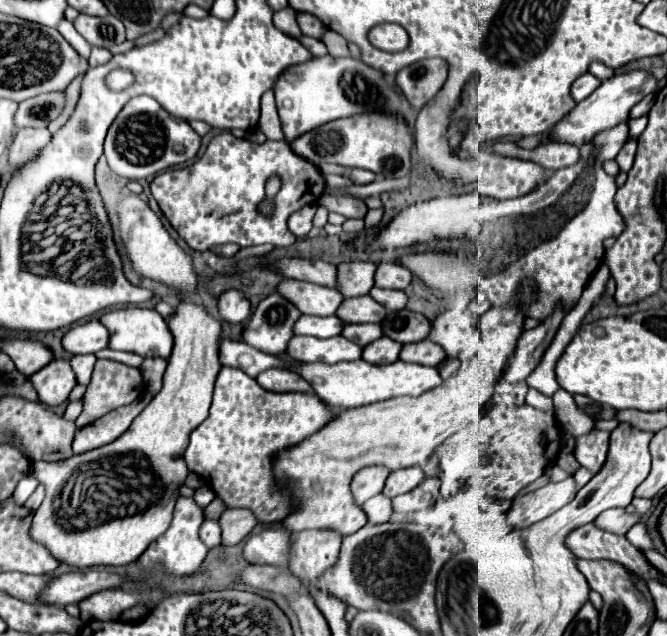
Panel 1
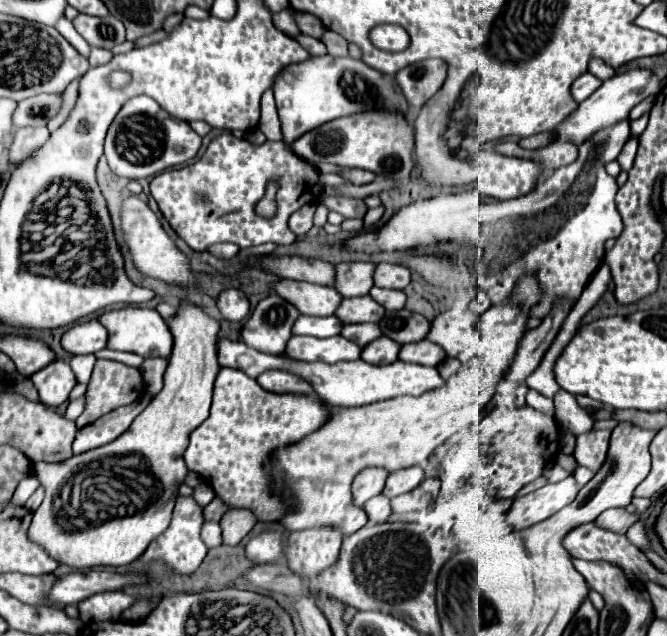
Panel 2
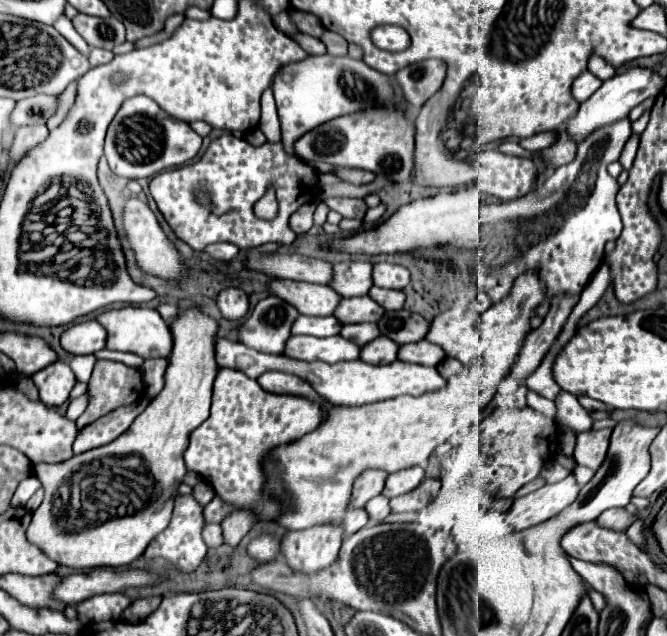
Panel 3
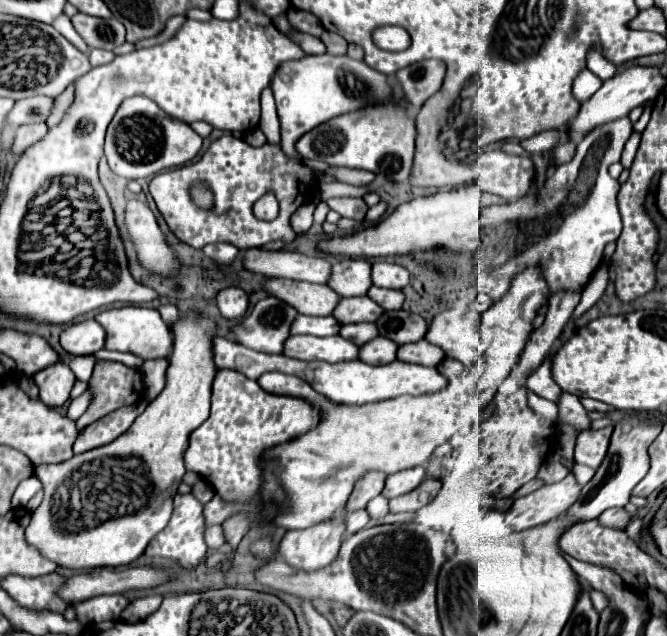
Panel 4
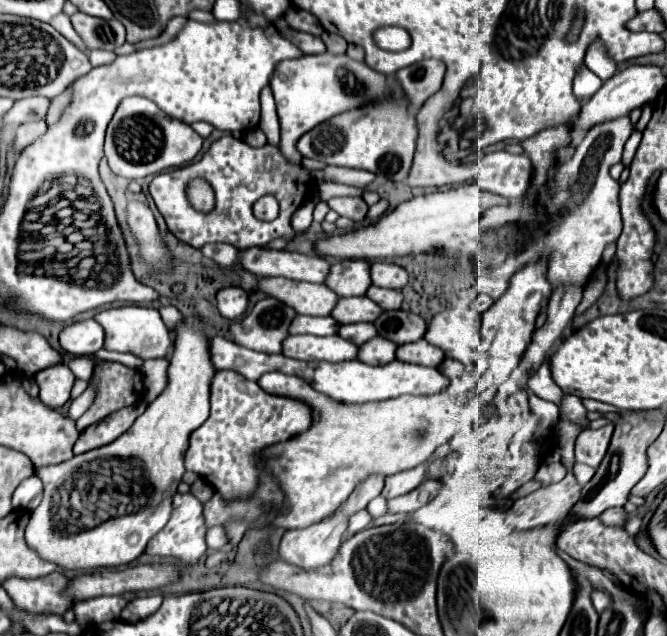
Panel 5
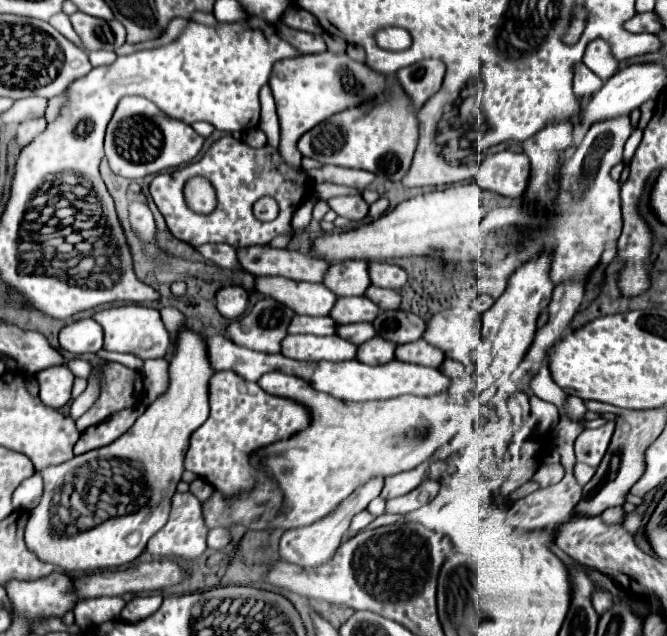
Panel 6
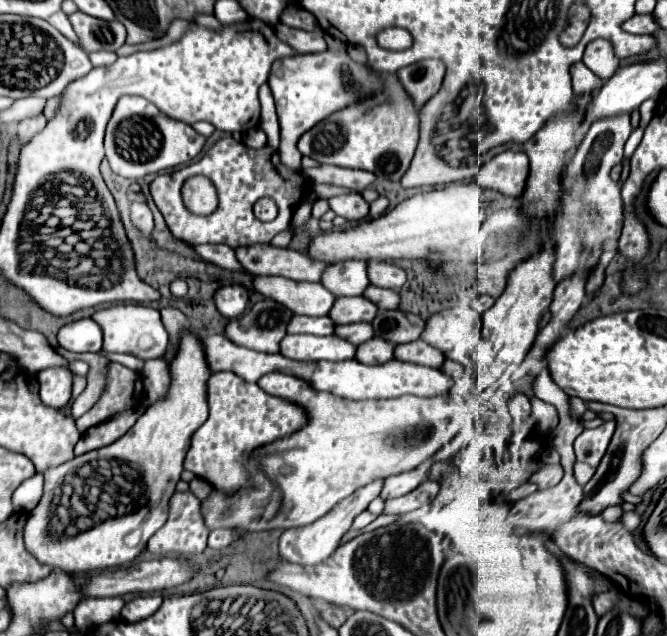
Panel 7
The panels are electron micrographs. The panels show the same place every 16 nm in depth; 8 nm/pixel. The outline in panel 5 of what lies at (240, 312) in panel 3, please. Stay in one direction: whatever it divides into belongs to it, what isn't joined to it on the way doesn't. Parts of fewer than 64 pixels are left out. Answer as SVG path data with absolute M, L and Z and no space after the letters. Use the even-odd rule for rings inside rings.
M230 286L230 288L222 288L216 294L216 306L220 310L220 314L228 320L238 320L244 316L246 306L248 306L248 294L246 290L238 288L238 286Z

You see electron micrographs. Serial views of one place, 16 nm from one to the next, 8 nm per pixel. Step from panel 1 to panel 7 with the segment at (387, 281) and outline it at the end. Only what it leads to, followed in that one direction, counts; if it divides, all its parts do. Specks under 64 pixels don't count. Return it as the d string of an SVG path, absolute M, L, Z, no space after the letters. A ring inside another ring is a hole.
M366 262L368 270L368 280L370 284L378 288L390 288L390 290L400 290L402 284L406 282L406 272L398 268L396 264L390 262Z

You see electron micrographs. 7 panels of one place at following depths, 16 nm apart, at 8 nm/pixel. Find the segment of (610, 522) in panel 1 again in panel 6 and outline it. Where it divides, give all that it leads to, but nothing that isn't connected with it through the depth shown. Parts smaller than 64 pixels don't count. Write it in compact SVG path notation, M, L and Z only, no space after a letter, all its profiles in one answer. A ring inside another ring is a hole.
M612 506L612 508L606 508L602 514L602 520L604 522L622 522L622 518L624 518L624 510L620 508L620 506Z

